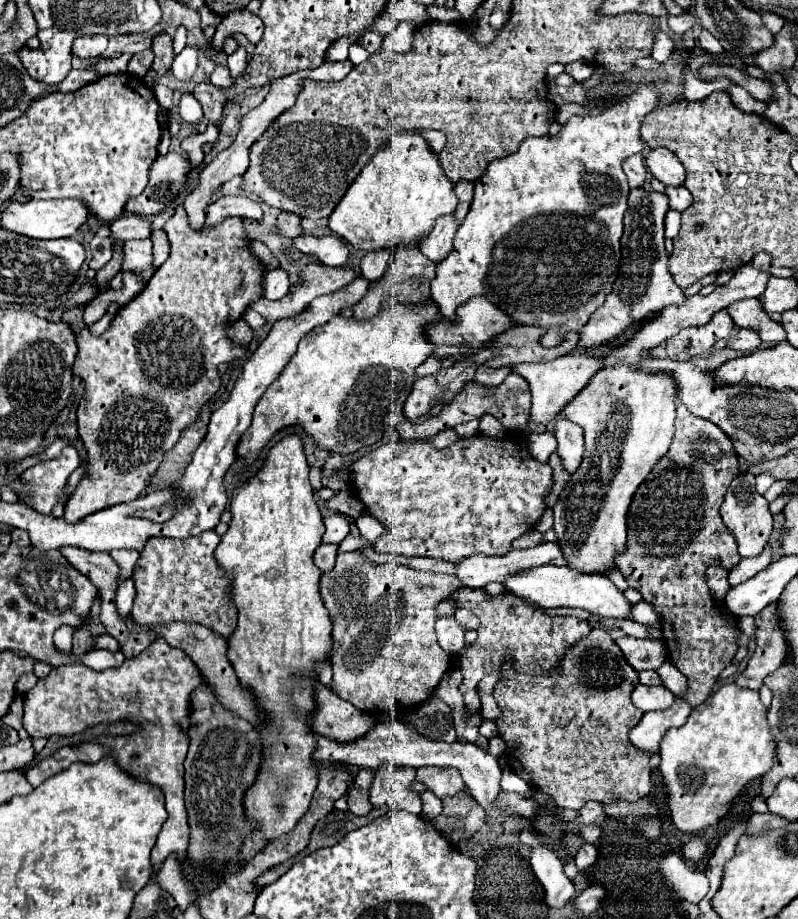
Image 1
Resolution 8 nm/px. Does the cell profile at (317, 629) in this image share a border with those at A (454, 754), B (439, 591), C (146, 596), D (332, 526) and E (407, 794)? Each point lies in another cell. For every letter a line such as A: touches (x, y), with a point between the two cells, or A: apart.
A: touches (314, 748)
B: touches (328, 614)
C: touches (227, 588)
D: touches (324, 529)
E: apart

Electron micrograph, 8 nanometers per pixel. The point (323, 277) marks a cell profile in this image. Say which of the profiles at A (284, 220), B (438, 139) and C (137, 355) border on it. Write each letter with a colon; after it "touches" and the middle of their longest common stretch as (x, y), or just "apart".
A: apart
B: apart
C: touches (255, 300)

